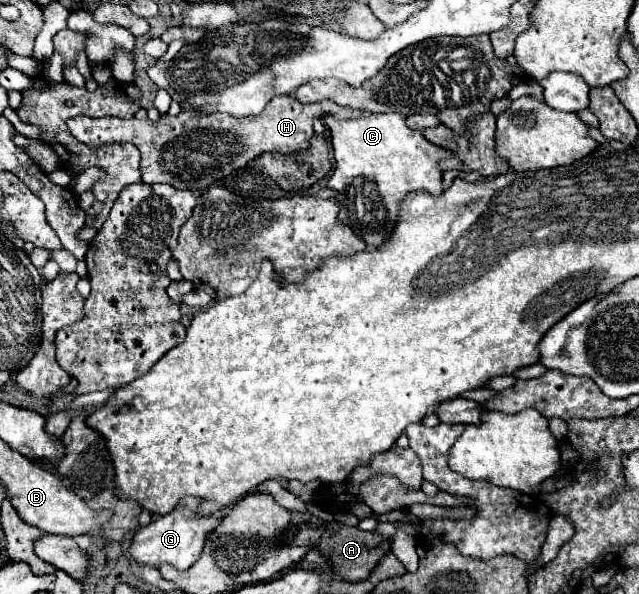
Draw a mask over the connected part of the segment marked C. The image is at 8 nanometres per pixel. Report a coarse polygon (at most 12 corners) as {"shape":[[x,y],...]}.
{"shape":[[402,114],[330,128],[340,220],[374,250],[452,156]]}

